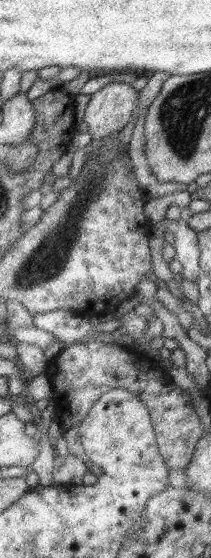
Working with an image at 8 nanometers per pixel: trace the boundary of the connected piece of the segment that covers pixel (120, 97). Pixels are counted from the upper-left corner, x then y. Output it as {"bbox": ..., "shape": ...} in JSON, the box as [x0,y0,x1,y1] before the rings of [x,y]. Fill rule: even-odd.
{"bbox":[82,84,137,140],"shape":[[[106,84],[89,96],[82,121],[87,123],[93,140],[117,134],[131,119],[135,111],[137,93],[131,84]]]}

